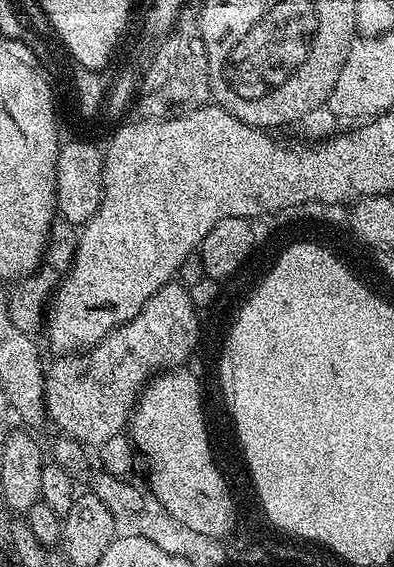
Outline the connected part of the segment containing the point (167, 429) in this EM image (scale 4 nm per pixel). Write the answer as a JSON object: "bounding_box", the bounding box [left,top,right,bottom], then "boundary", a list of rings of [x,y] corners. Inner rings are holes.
{"bounding_box":[128,368,230,533],"boundary":[[[171,368],[146,381],[130,413],[128,436],[146,459],[149,495],[170,515],[178,516],[198,532],[222,533],[230,524],[230,500],[207,455],[195,387],[198,376],[188,369]]]}

